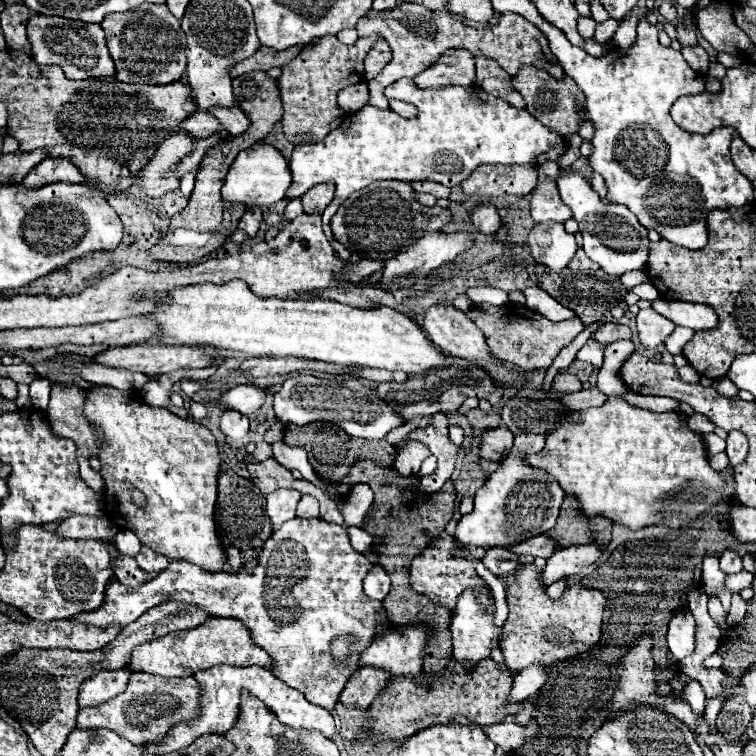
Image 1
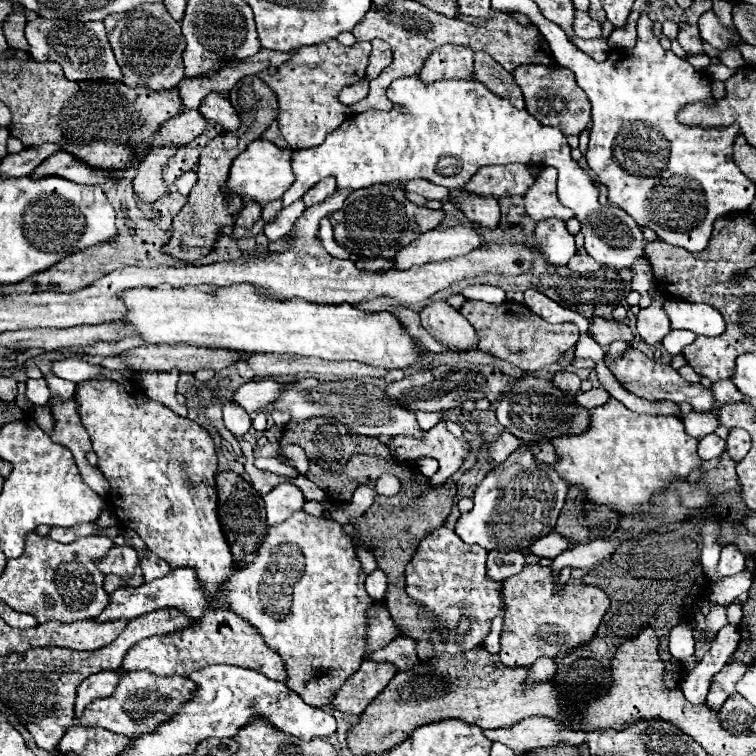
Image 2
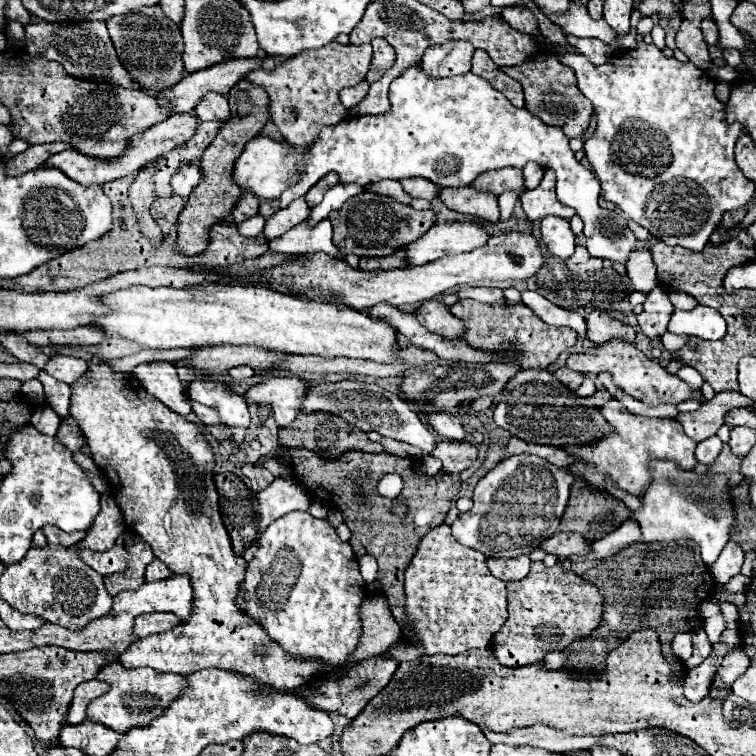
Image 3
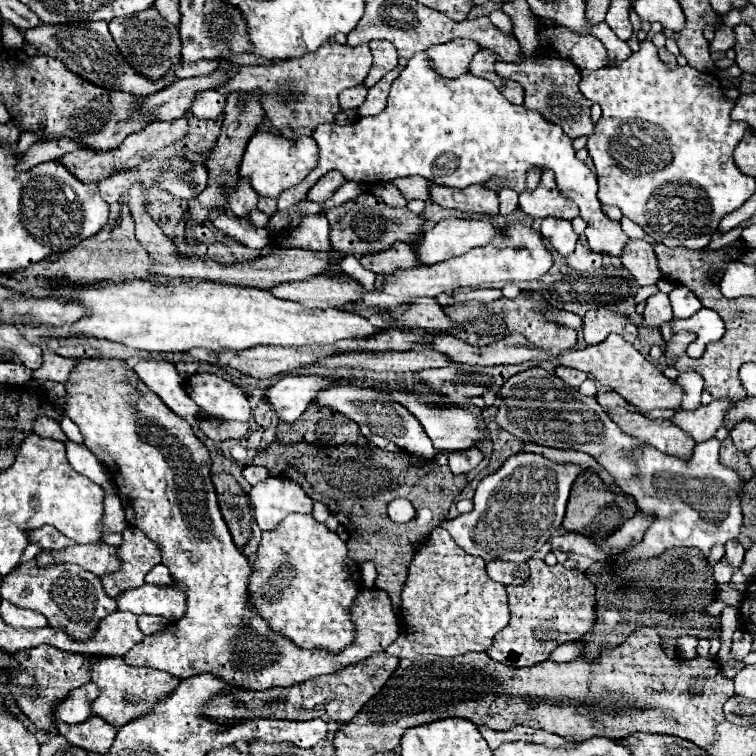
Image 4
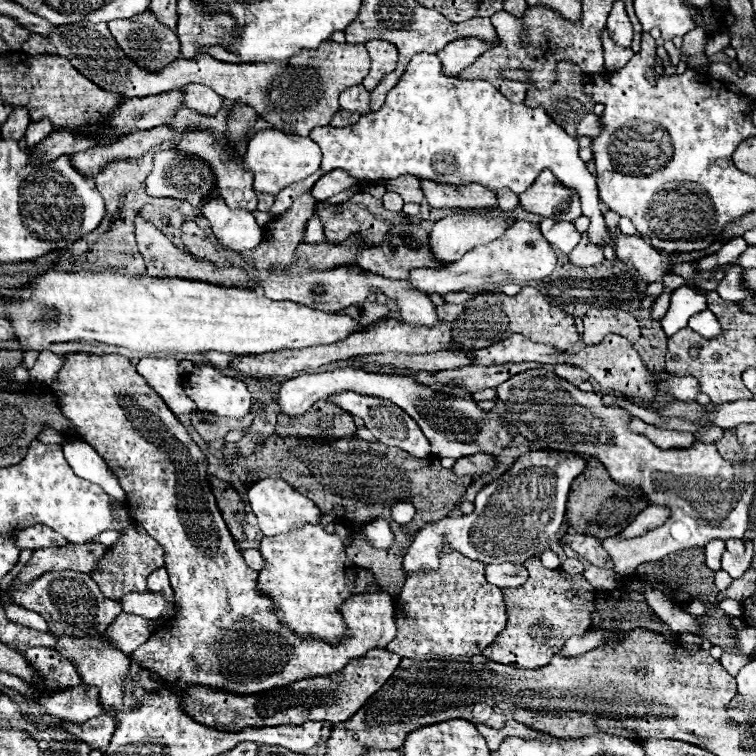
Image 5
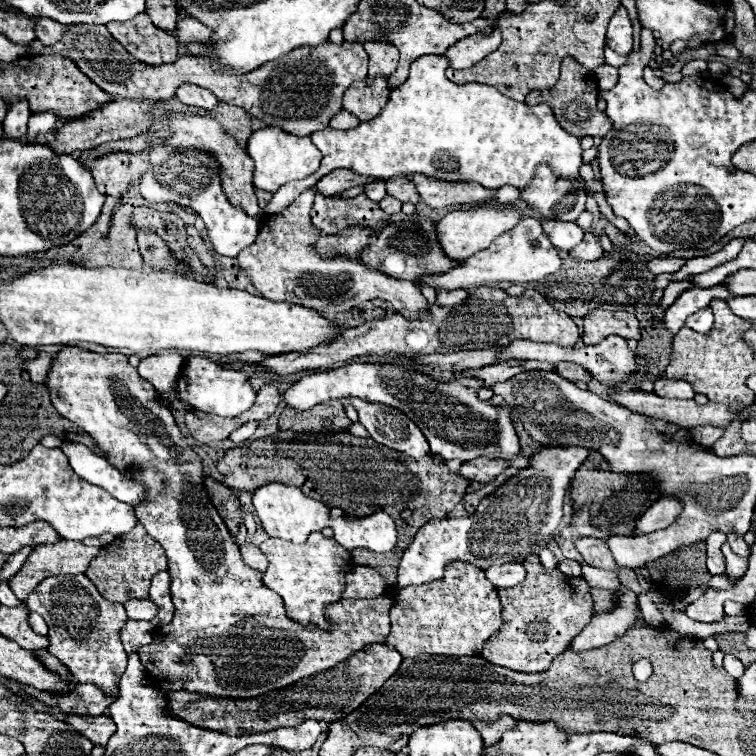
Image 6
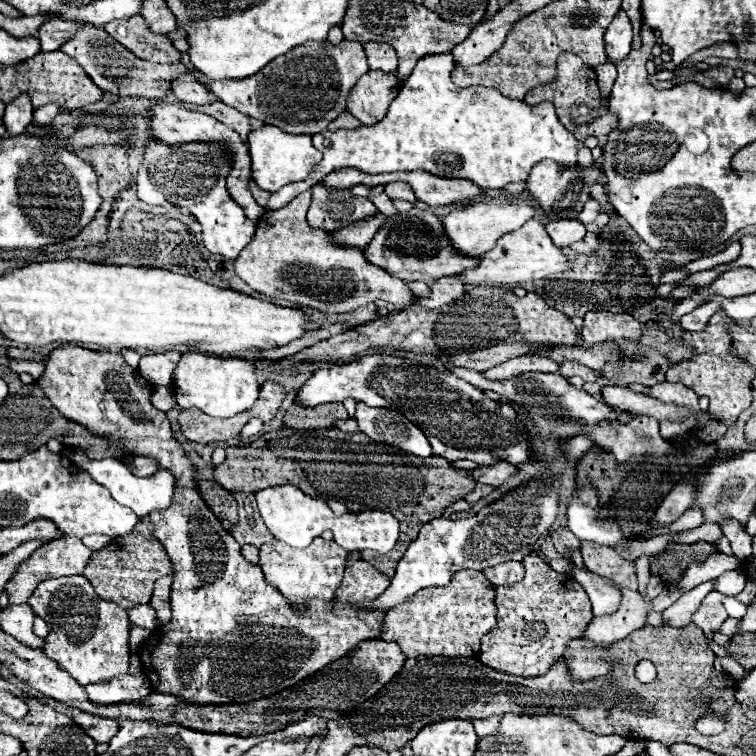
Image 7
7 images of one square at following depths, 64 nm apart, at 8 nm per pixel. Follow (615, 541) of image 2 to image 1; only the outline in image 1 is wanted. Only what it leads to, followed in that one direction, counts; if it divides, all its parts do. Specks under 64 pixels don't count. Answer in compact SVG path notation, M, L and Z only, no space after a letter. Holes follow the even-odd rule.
M598 544L562 548L548 558L548 562L540 574L540 582L544 586L550 586L558 580L570 578L572 574L580 574L586 566L594 564L600 558L600 554L602 554L602 550L598 548Z

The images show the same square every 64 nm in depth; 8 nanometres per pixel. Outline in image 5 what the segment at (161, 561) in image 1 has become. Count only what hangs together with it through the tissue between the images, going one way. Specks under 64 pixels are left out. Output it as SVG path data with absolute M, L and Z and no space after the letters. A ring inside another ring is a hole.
M158 568L158 570L154 570L154 572L148 576L148 590L152 590L152 592L162 592L166 598L172 600L174 592L172 592L172 586L170 586L166 568Z

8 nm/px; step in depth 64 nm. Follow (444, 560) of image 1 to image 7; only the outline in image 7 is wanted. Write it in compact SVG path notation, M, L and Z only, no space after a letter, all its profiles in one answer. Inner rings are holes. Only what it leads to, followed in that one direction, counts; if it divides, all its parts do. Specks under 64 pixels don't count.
M458 570L450 584L444 588L422 588L418 592L414 592L412 596L408 596L402 604L398 604L396 608L386 612L384 618L384 628L380 634L380 640L386 642L396 642L400 646L400 650L408 656L414 658L418 654L426 654L426 656L478 656L480 652L480 642L482 638L496 628L496 602L494 602L494 586L490 584L490 580L486 580L486 576L480 570Z

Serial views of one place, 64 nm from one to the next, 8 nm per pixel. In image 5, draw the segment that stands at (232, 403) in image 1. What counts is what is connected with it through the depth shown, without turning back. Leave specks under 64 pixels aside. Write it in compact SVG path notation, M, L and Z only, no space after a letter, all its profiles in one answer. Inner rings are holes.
M344 368L334 372L320 372L320 374L306 374L298 378L290 378L282 382L278 392L274 394L276 404L282 414L286 416L302 416L314 402L324 400L326 396L342 390L354 390L368 396L382 396L386 400L392 400L398 404L404 412L408 412L426 438L432 444L432 452L438 458L458 458L458 456L472 456L474 452L486 452L496 456L504 446L510 444L508 428L504 420L494 414L480 410L476 402L470 396L464 394L446 394L446 392L434 392L426 386L416 384L412 378L402 376L384 376L384 374L370 374L356 368Z

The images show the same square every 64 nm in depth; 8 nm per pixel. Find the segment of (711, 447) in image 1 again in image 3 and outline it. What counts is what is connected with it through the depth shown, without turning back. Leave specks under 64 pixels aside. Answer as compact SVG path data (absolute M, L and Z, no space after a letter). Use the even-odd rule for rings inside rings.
M710 436L710 438L702 440L702 442L698 442L698 446L696 446L696 460L700 464L714 464L714 460L718 458L722 446L724 446L724 442L718 436Z

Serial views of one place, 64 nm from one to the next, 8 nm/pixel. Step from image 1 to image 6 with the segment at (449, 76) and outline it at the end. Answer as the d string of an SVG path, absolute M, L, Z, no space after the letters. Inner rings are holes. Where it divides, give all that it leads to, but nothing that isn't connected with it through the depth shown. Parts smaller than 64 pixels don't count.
M494 26L494 32L490 36L468 36L466 40L458 40L454 46L450 46L444 56L450 62L450 68L464 70L472 68L478 60L486 58L494 48L500 46L500 32L498 26Z

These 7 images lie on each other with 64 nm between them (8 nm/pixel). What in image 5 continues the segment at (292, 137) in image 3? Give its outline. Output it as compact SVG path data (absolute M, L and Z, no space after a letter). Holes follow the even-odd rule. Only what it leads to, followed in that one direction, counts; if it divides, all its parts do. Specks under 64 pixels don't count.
M78 22L78 24L64 24L54 26L50 36L30 34L24 42L22 50L30 56L52 54L64 56L70 64L92 80L96 86L118 92L126 98L142 98L154 96L162 92L170 92L172 88L186 86L190 82L204 84L214 88L222 98L228 102L242 100L250 104L260 118L270 122L276 130L284 134L298 134L308 136L312 128L330 124L332 116L340 110L338 96L342 90L362 84L362 80L370 72L370 56L364 44L338 44L338 42L324 42L316 50L304 50L290 60L284 62L262 62L262 64L230 64L220 62L212 56L196 56L194 60L178 58L174 64L166 66L162 72L146 72L138 68L124 52L118 48L116 40L108 32L104 22Z

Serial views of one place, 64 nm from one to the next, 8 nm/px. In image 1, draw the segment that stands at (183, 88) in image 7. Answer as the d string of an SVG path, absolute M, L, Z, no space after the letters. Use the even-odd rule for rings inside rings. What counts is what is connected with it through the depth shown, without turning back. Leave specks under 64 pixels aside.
M236 106L234 108L212 108L210 114L216 116L232 136L244 134L248 130L248 126L250 126L248 116L244 116L244 112L240 108L236 108Z

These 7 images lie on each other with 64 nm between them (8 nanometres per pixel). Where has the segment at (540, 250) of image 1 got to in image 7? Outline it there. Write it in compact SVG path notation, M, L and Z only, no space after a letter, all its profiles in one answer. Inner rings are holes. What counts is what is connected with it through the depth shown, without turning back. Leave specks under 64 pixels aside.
M556 220L546 224L546 232L550 234L552 242L558 248L568 248L574 242L580 242L586 234L586 226L580 224L578 220Z

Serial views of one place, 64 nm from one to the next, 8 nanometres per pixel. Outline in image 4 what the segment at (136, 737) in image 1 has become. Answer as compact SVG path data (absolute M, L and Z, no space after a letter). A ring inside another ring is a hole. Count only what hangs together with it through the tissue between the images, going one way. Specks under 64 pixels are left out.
M98 656L94 658L94 666L92 666L92 682L102 688L98 700L94 700L90 708L92 714L100 716L114 728L122 728L128 722L146 716L160 700L168 698L178 688L180 678L152 668L126 666L120 656Z

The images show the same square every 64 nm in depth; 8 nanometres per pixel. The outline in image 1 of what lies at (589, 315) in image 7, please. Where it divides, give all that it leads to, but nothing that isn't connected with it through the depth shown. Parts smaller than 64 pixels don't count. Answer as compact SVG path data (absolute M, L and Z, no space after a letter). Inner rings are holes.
M612 322L602 324L594 332L594 338L600 344L612 344L614 340L630 340L630 336L632 336L632 332L630 332L630 328L626 324L612 324Z

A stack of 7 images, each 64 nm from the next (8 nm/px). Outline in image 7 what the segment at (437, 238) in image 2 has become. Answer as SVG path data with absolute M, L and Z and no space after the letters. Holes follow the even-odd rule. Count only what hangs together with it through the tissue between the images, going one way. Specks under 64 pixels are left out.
M496 198L496 200L476 200L466 208L456 208L448 216L442 218L444 232L456 252L462 256L480 256L482 252L488 252L494 248L498 236L504 236L506 232L512 232L512 228L522 228L526 220L534 218L536 204L530 200L518 200L518 198Z

